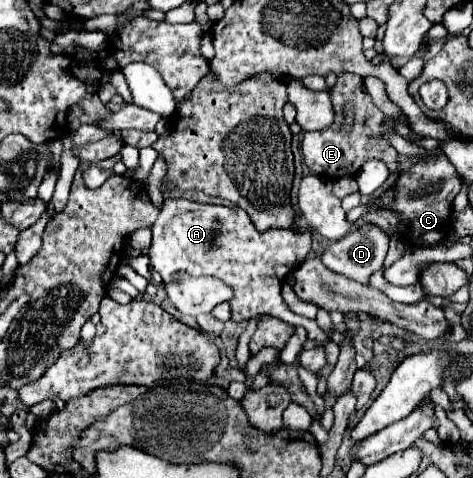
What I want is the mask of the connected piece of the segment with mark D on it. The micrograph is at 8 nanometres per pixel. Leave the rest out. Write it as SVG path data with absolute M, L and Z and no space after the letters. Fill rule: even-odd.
M370 226L366 232L352 230L322 254L322 264L336 274L368 286L370 276L383 269L388 242L390 234L380 226Z

